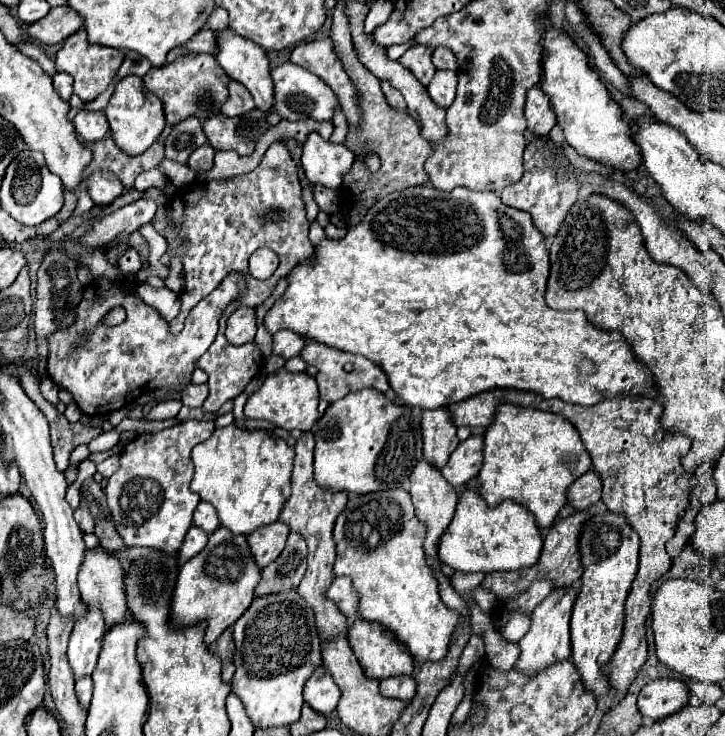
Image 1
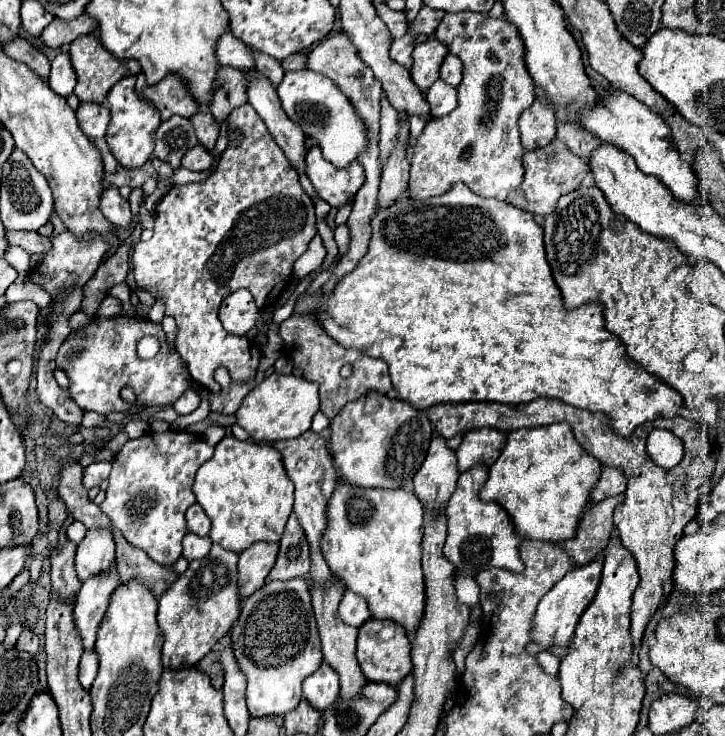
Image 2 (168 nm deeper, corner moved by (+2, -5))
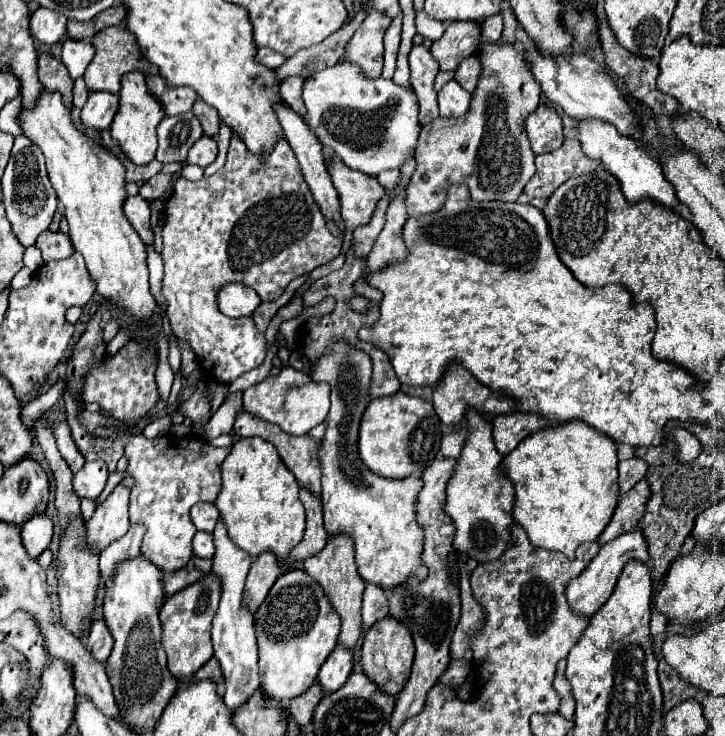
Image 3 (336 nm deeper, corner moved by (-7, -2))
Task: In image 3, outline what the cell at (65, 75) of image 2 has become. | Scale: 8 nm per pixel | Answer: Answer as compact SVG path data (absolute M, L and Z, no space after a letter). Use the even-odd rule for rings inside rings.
M65 40L63 42L63 64L69 70L69 78L77 80L83 76L85 68L89 66L91 58L93 58L93 46L87 42L79 42L79 40Z

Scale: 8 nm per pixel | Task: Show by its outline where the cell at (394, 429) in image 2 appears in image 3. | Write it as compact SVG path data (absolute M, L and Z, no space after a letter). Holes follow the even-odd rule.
M397 392L393 396L375 398L363 412L359 426L357 450L361 462L377 476L401 480L411 474L423 476L425 468L435 460L441 442L441 420L433 412L431 402Z

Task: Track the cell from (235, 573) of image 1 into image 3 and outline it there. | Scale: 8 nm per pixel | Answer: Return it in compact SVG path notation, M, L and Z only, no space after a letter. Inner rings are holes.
M207 572L191 584L189 588L169 596L161 608L161 624L163 624L163 648L167 652L167 666L177 680L191 678L211 656L211 620L217 612L221 598L221 580L215 572Z

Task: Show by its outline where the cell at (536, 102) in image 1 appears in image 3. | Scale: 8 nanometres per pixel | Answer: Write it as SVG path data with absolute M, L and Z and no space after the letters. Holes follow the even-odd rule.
M539 104L537 110L525 120L525 130L535 154L557 150L563 144L563 124L555 108Z

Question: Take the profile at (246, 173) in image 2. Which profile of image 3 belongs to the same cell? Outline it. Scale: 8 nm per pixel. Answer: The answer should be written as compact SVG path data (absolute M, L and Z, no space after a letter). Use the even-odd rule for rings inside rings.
M233 134L225 166L199 182L187 178L177 180L171 198L165 202L165 226L163 234L163 286L161 294L167 302L167 316L177 338L187 338L193 352L199 358L203 374L211 380L231 384L241 374L257 368L265 358L265 336L253 324L253 317L229 318L217 308L217 294L223 284L241 282L257 290L263 302L277 300L287 284L315 270L321 264L337 258L341 252L341 240L327 230L325 216L315 202L307 182L303 180L299 162L291 146L281 138L275 142L269 154L253 154L247 150L239 134Z

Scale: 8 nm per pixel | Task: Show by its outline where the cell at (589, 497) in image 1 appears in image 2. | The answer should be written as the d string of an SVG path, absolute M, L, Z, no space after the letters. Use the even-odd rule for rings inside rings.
M604 467L602 469L602 477L598 481L598 485L592 491L592 501L604 501L606 497L614 497L626 491L626 477L620 469L616 467Z

